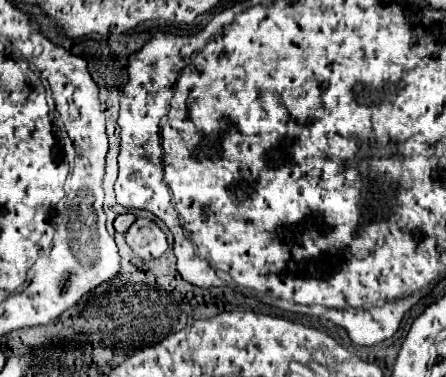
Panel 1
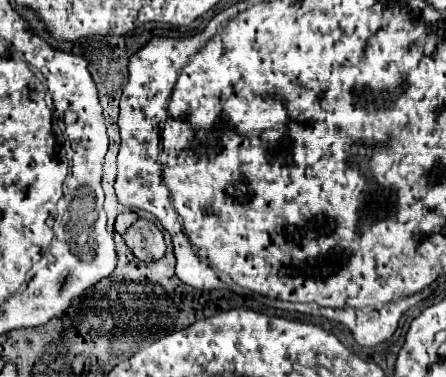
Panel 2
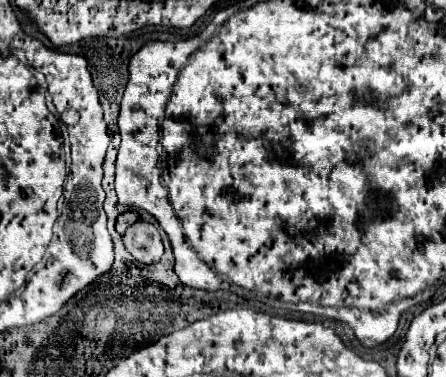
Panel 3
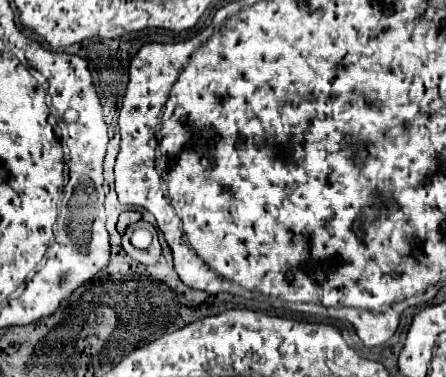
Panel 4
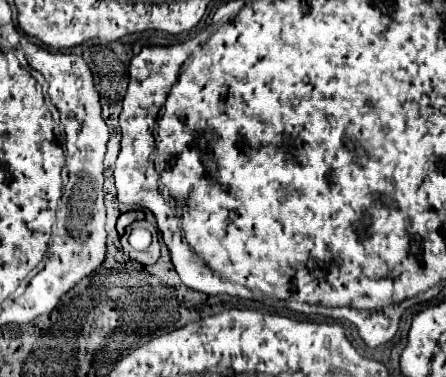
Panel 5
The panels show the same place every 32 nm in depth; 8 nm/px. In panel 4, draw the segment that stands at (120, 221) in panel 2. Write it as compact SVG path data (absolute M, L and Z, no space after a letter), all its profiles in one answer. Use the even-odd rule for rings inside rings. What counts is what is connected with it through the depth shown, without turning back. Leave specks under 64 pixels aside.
M124 212L124 214L120 214L120 218L118 218L118 232L120 232L120 234L124 234L126 226L130 226L130 224L138 222L140 218L142 218L142 216L140 216L140 212Z

